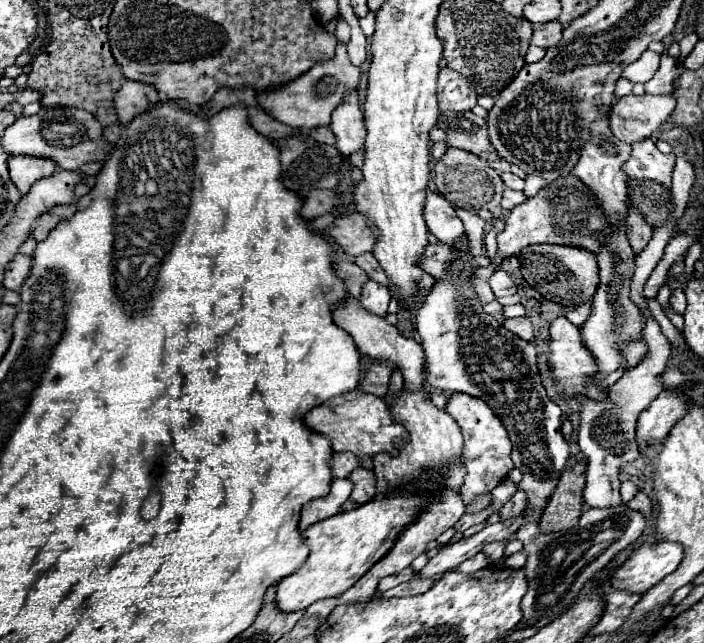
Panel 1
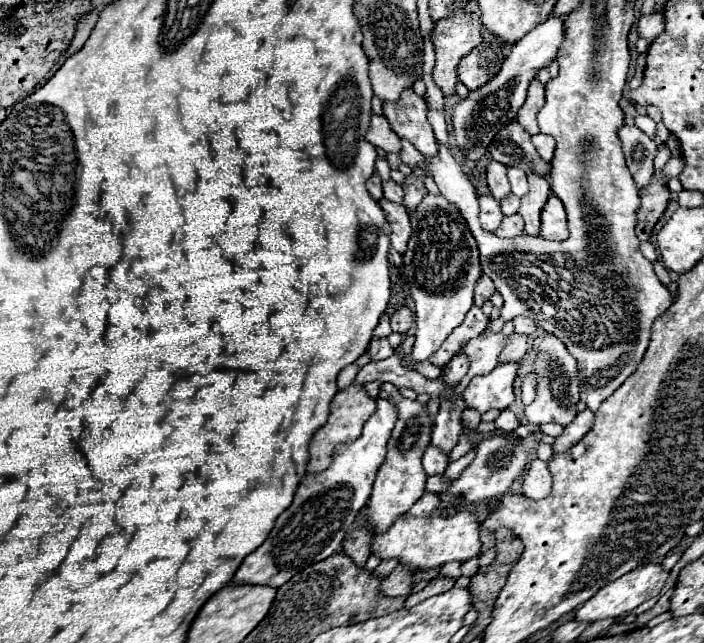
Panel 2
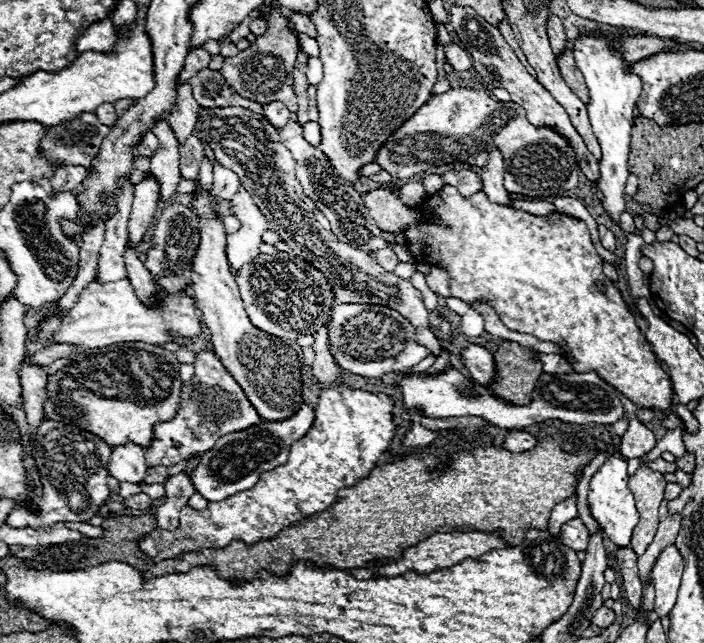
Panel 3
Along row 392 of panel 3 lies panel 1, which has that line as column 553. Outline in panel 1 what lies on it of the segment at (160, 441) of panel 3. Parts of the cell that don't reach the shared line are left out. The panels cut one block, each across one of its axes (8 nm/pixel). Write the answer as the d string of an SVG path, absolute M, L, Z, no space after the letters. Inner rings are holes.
M568 174L556 178L554 182L548 182L534 198L528 198L524 204L516 206L510 212L506 230L498 234L498 252L510 256L532 244L560 244L598 254L604 238L608 238L610 234L612 224L600 210L600 202L592 194L592 190L584 186L580 178Z

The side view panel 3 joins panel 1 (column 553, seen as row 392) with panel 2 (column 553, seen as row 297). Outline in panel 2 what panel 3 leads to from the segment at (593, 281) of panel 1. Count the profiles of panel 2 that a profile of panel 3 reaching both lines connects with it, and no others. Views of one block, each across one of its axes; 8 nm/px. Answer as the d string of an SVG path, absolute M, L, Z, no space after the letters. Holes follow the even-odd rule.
M552 194L542 210L542 224L540 236L546 240L566 240L568 226L566 226L566 212L562 202Z

